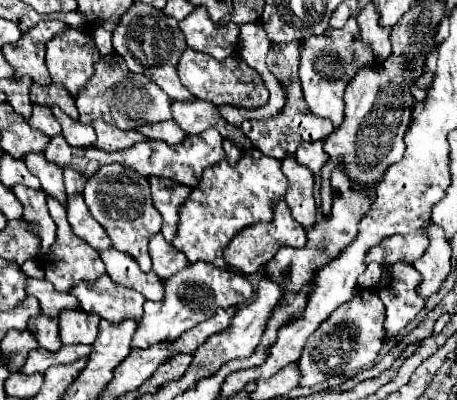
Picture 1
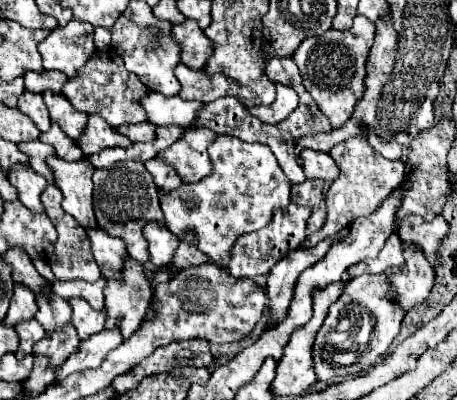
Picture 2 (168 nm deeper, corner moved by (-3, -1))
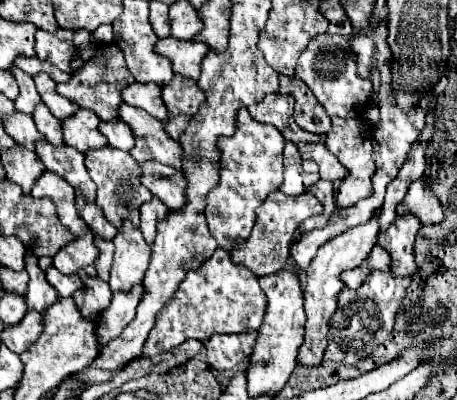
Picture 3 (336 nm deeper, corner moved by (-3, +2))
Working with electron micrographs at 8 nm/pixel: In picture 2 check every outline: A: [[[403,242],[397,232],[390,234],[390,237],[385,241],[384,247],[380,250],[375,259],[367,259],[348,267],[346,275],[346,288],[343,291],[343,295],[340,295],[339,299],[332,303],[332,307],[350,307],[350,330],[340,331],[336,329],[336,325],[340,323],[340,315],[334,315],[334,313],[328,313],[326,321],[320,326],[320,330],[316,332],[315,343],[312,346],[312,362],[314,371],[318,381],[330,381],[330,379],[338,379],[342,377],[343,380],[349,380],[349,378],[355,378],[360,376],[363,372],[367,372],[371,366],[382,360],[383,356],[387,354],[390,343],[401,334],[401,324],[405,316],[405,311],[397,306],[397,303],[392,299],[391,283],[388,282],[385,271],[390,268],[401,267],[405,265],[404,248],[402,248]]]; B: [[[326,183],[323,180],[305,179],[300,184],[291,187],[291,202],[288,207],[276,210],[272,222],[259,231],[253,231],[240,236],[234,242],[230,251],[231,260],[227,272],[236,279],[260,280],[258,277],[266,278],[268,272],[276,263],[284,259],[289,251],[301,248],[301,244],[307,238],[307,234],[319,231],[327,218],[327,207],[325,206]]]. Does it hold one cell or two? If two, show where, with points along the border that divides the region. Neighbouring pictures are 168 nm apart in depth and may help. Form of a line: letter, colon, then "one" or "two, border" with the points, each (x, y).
A: two, border (384, 274), (363, 273), (349, 277)
B: two, border (291, 202), (306, 206), (310, 210), (306, 222), (306, 230), (308, 232)

